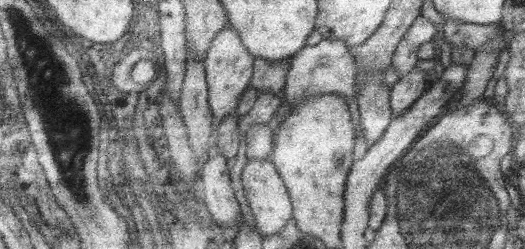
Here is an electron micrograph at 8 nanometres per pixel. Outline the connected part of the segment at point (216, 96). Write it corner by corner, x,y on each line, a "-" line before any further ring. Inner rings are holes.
223,26
215,37
209,42
209,48
203,58
204,80
206,81
206,100
208,109
212,114
212,122
216,125
225,117
236,117
236,104
241,98
241,92
250,87
253,57
231,27

